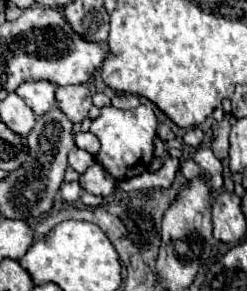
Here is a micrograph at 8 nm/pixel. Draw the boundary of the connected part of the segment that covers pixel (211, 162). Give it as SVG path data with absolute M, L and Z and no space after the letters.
M199 147L199 149L191 155L191 159L193 159L199 167L203 167L203 169L209 171L209 175L211 175L211 179L213 179L213 185L215 185L213 191L219 191L221 185L223 185L223 177L221 177L221 161L213 155L213 151L207 149L207 147Z

